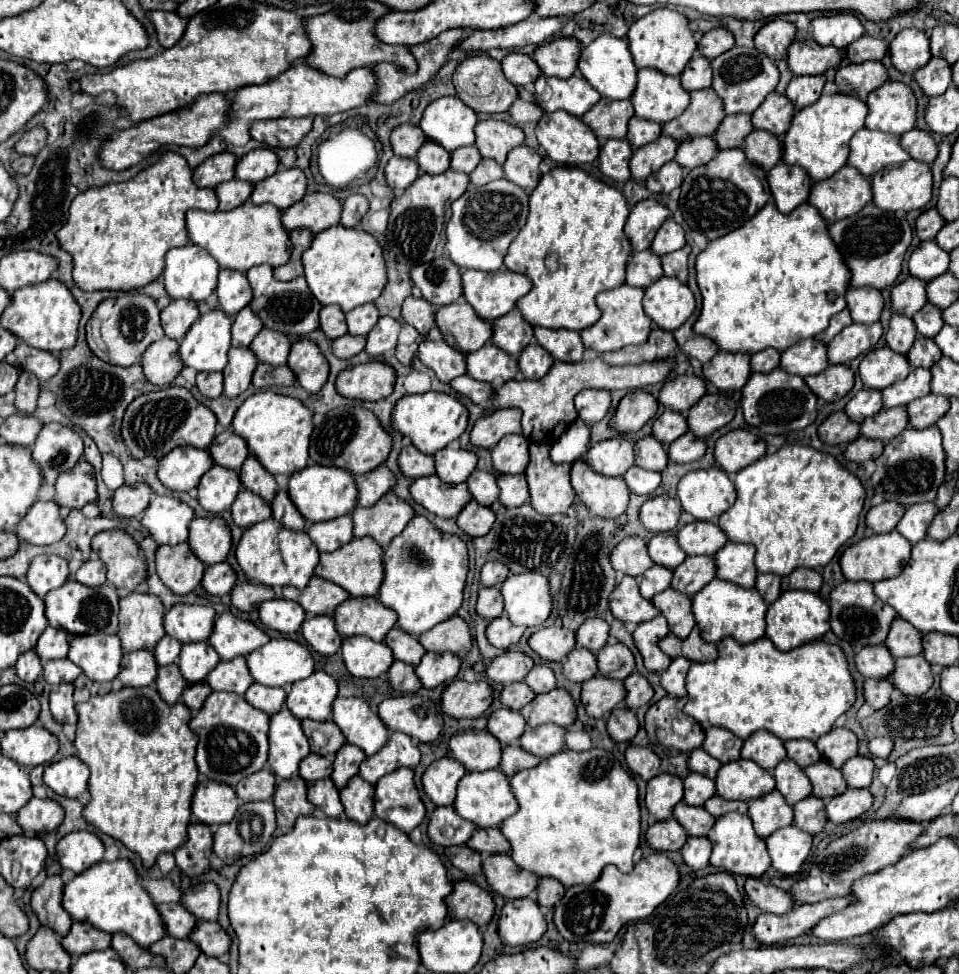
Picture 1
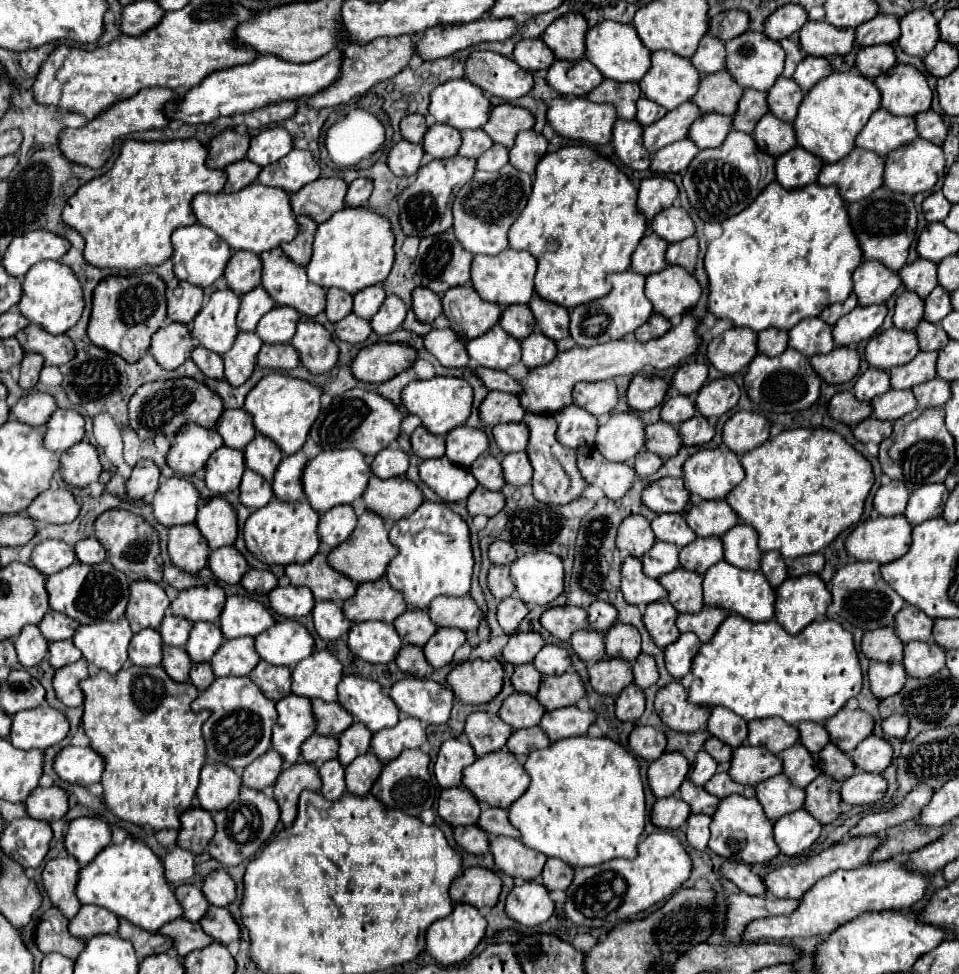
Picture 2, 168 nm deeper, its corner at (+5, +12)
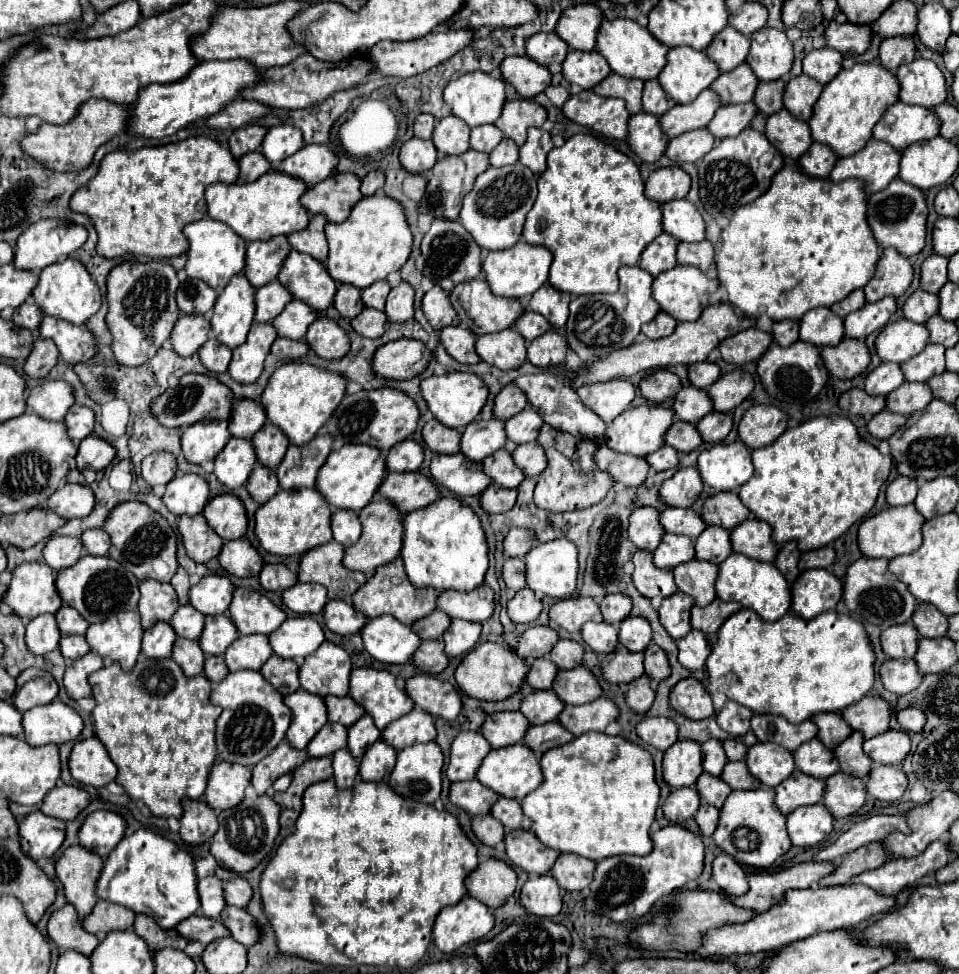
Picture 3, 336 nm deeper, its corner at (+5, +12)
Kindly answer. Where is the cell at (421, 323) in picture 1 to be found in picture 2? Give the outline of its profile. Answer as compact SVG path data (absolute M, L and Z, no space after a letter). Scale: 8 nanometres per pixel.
M418 286L412 290L412 310L420 322L432 322L436 316L442 314L440 296L436 300L436 294L430 288Z

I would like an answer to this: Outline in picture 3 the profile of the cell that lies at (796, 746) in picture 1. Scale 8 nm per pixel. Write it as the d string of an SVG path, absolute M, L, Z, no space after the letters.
M840 712L816 714L812 720L818 726L818 738L824 740L824 744L828 748L836 748L836 744L844 742L854 732L852 726L846 724L846 720L842 718Z

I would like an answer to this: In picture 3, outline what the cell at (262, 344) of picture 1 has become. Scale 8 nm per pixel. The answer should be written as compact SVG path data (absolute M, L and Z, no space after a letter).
M292 300L272 324L276 324L276 330L280 336L302 340L308 326L316 318L318 318L318 312L312 312L312 308L308 308L308 304L304 304L302 300Z

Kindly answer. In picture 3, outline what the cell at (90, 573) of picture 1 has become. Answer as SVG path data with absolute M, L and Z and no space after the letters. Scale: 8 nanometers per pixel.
M92 528L82 534L82 542L88 554L94 556L106 556L110 548L110 536L102 528Z

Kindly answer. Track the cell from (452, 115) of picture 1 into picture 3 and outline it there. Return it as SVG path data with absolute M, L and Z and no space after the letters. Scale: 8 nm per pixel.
M476 70L476 72L464 74L456 80L452 80L444 88L444 102L452 108L452 114L462 118L470 128L482 126L482 124L494 124L500 118L502 106L506 102L506 86L508 86L508 82L504 78L494 78L486 72Z

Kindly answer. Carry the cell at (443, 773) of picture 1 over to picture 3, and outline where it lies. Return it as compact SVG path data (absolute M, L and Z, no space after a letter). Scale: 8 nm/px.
M460 732L452 742L452 754L448 764L450 782L474 780L484 756L492 750L488 740L480 732Z

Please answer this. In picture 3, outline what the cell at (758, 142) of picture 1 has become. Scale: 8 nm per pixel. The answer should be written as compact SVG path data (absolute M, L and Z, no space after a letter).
M786 108L768 116L764 134L788 160L798 160L814 142L808 122L798 120Z

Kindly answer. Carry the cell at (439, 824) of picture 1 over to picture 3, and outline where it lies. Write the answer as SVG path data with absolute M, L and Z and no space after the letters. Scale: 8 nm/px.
M478 780L454 782L450 786L450 802L464 808L468 814L488 814L500 796Z

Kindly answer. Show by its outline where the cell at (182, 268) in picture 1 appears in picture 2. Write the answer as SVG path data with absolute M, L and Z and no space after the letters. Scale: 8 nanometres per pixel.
M192 224L192 226L184 226L178 228L172 234L172 244L174 244L174 254L172 254L172 262L174 262L174 274L178 280L192 280L192 284L196 286L212 286L214 280L218 276L222 276L224 266L230 258L230 248L228 244L224 244L224 240L220 240L210 228L204 228L200 224Z

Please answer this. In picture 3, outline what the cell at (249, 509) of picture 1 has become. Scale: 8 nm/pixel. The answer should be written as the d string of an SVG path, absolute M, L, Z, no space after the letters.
M256 464L250 478L248 478L248 484L246 484L250 496L264 504L268 498L272 498L276 492L278 492L278 480L276 480L276 472L272 468L264 468L262 464Z

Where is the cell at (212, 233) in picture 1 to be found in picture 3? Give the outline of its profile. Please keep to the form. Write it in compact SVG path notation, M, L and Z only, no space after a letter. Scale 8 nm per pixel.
M266 172L254 182L248 184L224 184L216 182L206 188L206 202L210 218L228 224L236 234L244 240L270 240L278 234L292 234L296 230L304 230L308 226L308 210L300 204L300 196L308 186L296 176L288 176L286 172Z

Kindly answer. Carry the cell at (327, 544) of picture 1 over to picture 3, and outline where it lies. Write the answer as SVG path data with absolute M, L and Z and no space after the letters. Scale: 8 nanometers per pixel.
M338 510L332 516L332 532L334 532L336 542L344 546L352 546L358 542L362 534L362 526L360 526L358 516L352 510Z

